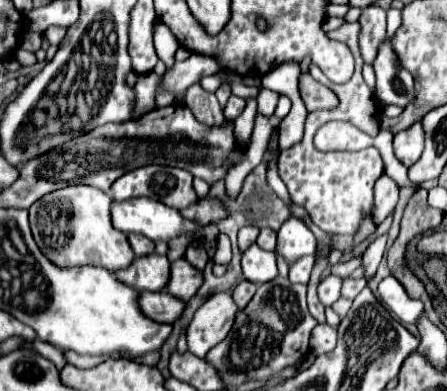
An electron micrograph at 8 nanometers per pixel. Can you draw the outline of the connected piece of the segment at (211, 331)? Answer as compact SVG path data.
M217 292L211 296L193 316L187 328L187 344L189 352L199 358L217 346L233 328L237 314L237 304L231 298L231 292Z

